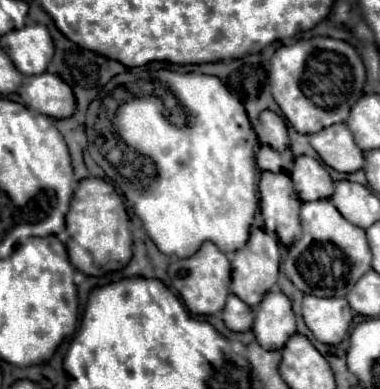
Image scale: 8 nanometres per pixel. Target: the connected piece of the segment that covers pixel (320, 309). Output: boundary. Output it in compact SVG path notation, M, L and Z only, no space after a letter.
M304 296L302 316L318 342L338 344L346 336L354 314L346 298Z

